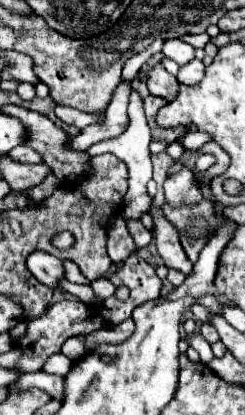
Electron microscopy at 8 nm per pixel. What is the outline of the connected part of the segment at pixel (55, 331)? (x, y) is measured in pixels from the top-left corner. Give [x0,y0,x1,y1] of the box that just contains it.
[16,300,104,372]

